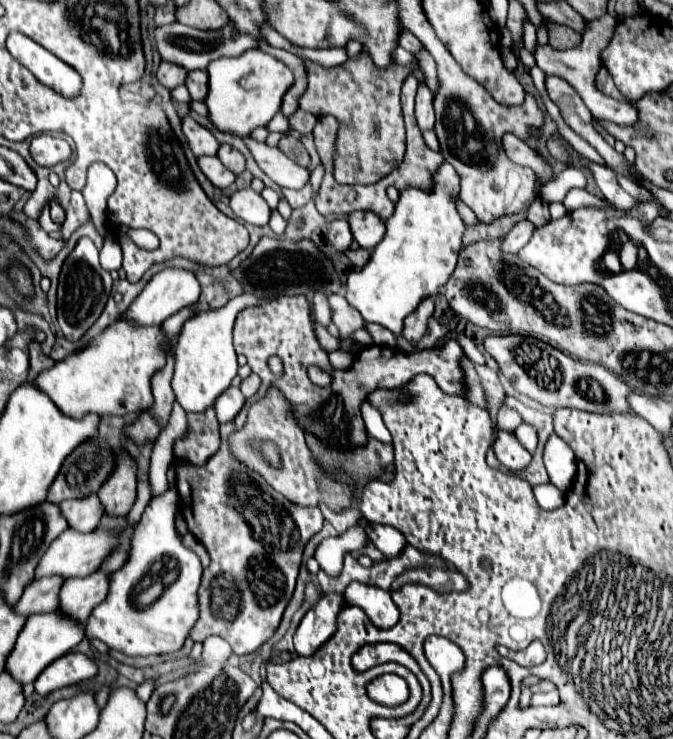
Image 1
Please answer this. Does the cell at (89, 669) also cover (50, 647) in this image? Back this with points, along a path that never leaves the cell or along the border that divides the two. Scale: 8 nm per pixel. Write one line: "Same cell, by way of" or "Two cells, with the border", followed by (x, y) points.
Two cells, with the border (34, 683), (44, 671), (44, 668), (47, 668), (60, 656), (64, 656), (64, 654), (74, 650)

